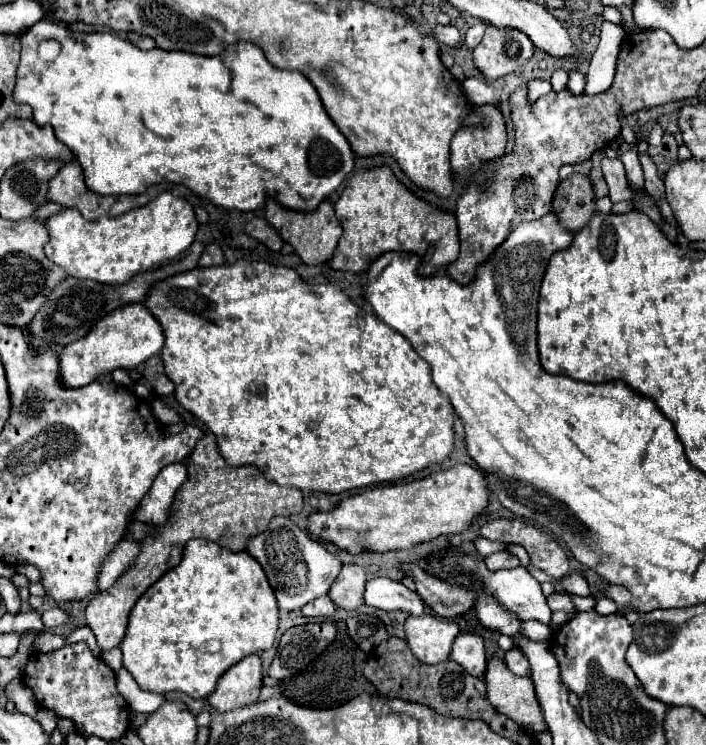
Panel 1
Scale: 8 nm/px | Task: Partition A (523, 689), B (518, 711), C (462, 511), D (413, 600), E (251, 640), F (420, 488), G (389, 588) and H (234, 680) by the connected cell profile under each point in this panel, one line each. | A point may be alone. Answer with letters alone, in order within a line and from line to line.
A B
C F
D G
E
H

